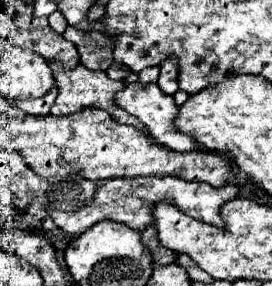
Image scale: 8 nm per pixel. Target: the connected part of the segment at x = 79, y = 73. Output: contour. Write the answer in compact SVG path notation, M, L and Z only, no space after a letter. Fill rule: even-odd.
M51 60L49 66L53 72L58 90L57 98L55 98L53 108L51 108L51 114L53 114L53 116L59 116L59 114L75 114L75 112L79 112L81 108L99 106L99 108L107 110L117 122L131 124L131 126L135 126L137 130L141 130L143 134L149 136L147 128L145 128L137 118L133 118L129 112L125 112L123 108L119 108L119 106L115 104L115 94L127 86L125 80L111 80L111 78L107 78L105 72L91 72L91 70L87 70L87 68L81 66L81 64L77 64L75 68L63 68L61 64L57 64L55 60Z

